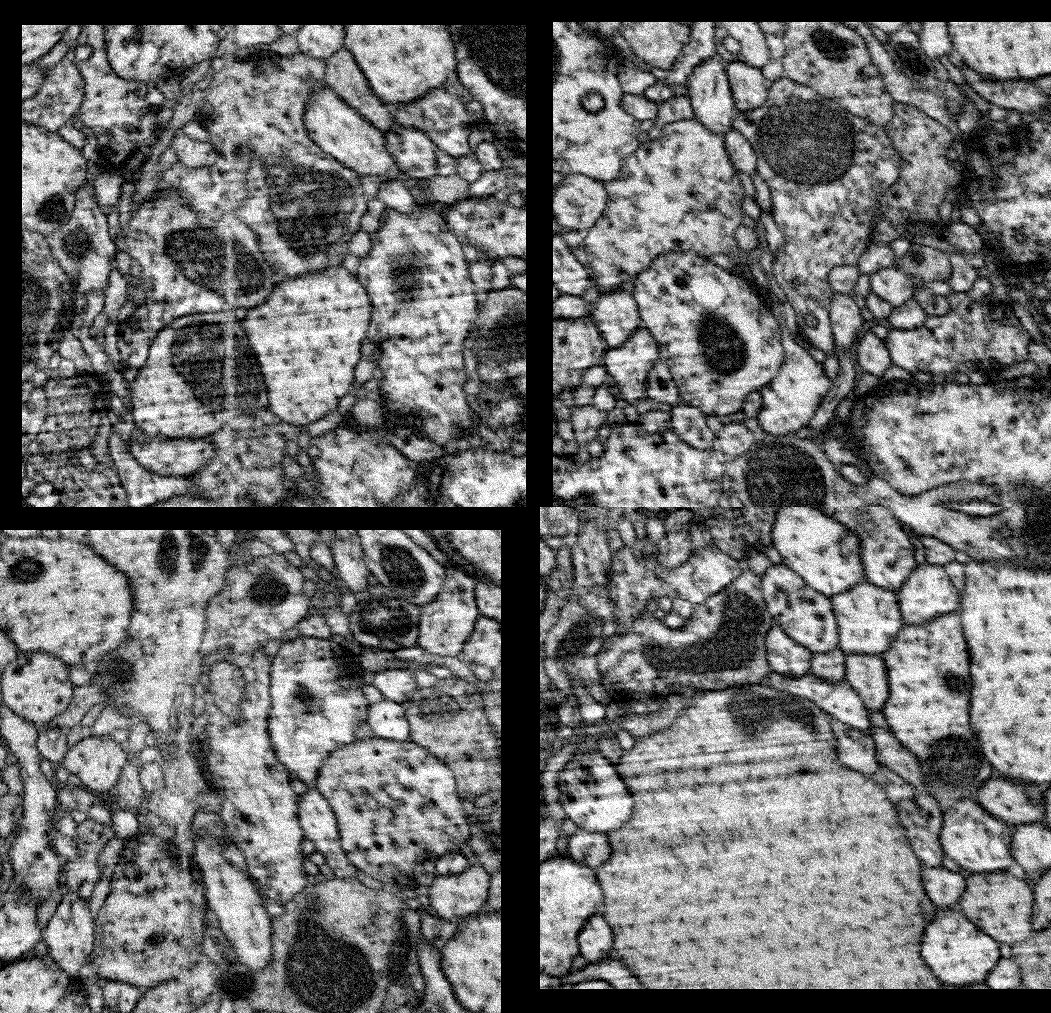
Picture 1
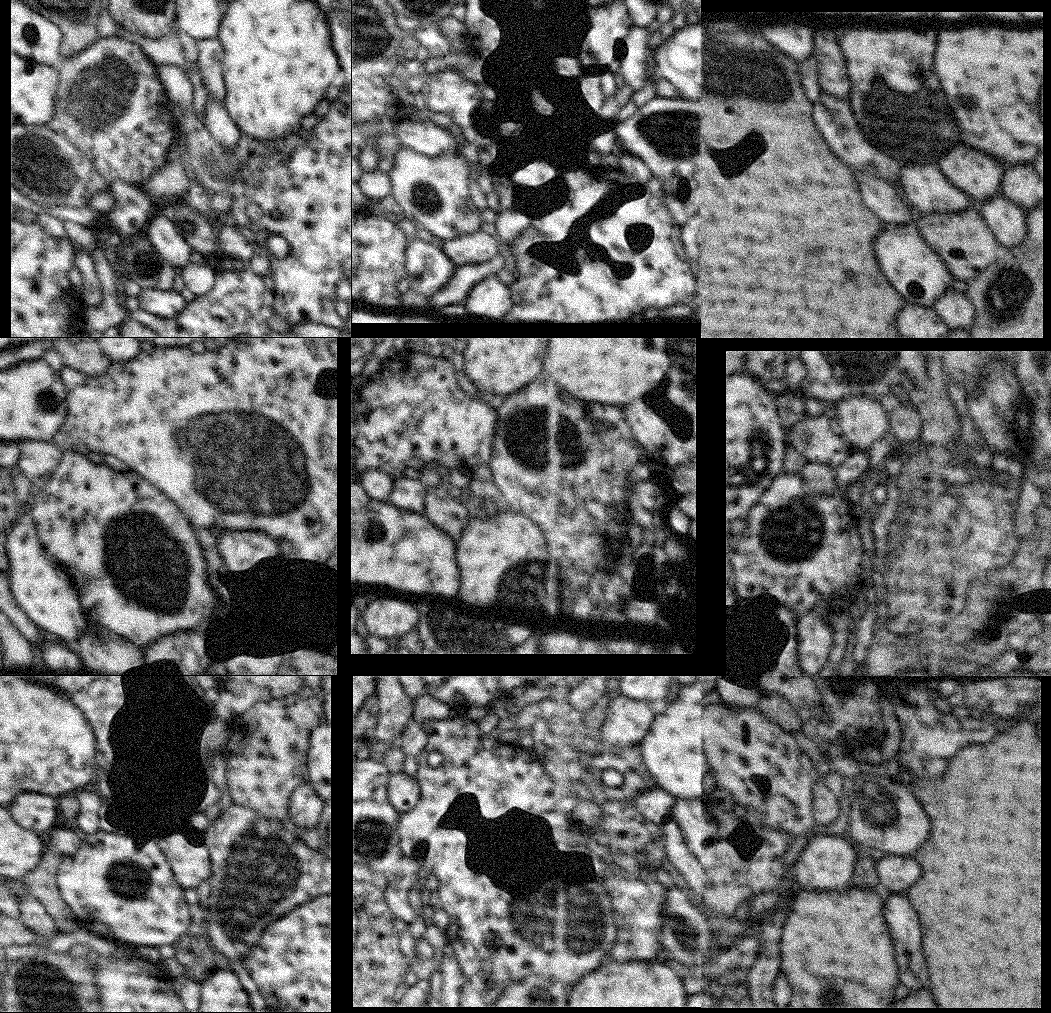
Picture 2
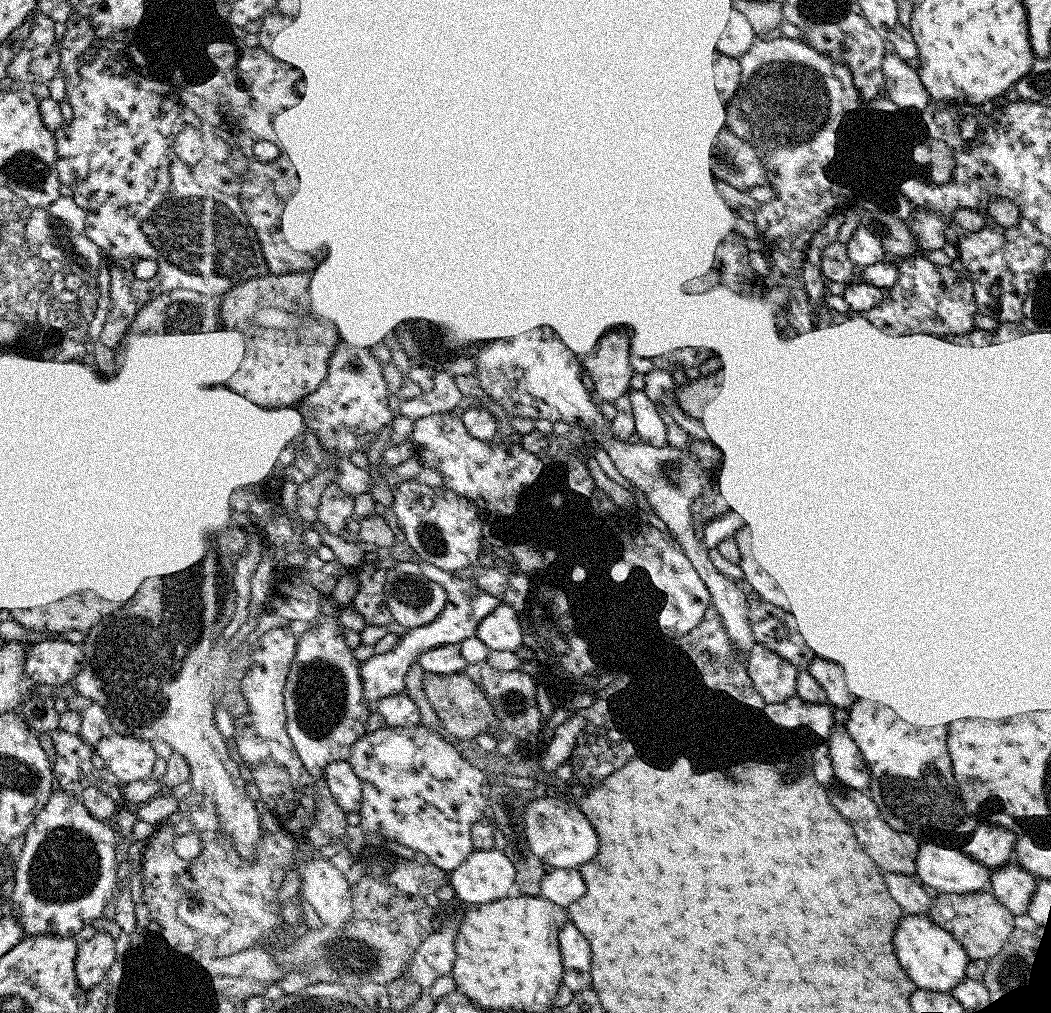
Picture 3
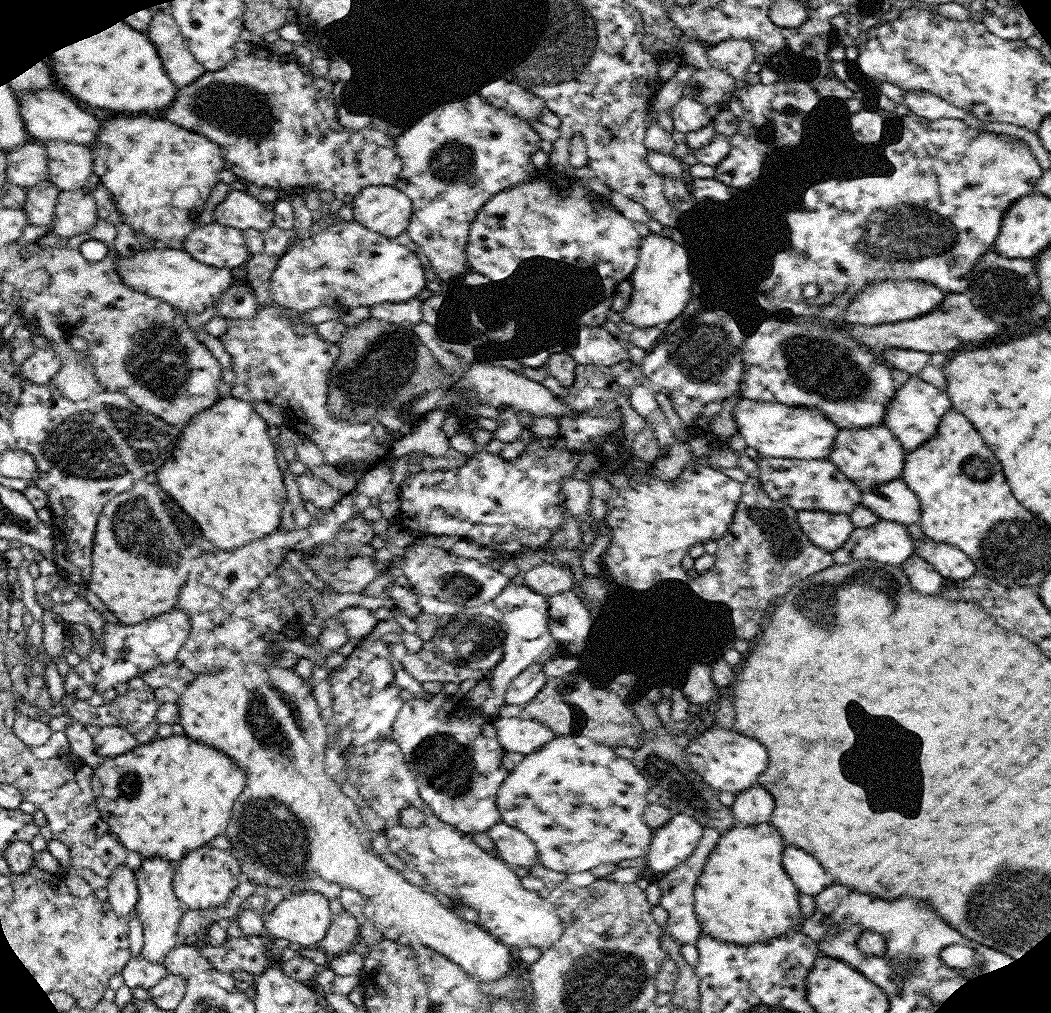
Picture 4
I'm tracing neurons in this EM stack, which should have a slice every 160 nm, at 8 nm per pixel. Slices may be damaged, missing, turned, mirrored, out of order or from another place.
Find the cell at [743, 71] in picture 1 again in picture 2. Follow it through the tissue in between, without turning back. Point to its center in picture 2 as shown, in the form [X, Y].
[20, 91]

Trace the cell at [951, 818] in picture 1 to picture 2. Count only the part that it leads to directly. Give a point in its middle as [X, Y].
[930, 194]

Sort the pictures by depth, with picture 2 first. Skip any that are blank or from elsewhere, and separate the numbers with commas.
2, 3, 4, 1

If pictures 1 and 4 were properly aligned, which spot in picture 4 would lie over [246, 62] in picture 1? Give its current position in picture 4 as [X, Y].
[28, 257]

